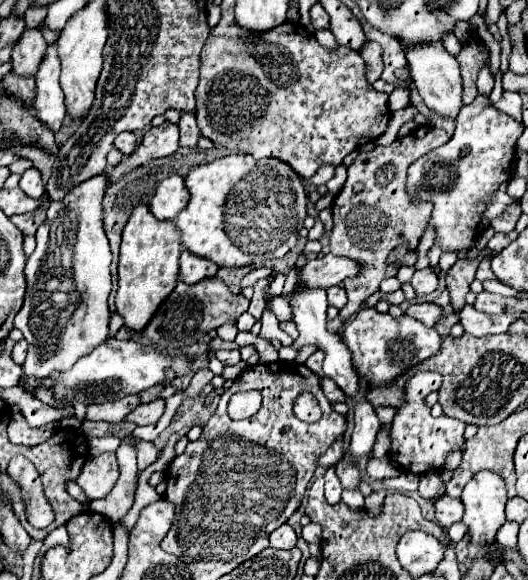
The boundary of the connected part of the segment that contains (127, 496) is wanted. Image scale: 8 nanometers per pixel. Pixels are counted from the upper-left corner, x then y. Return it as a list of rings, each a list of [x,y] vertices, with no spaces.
[[[127,438],[121,440],[121,446],[117,450],[117,462],[119,462],[121,476],[115,488],[105,498],[93,500],[89,504],[91,512],[99,512],[111,518],[113,522],[119,522],[129,512],[129,508],[133,506],[135,490],[137,490],[137,476],[139,476],[137,458],[135,458],[135,448],[131,446]]]

